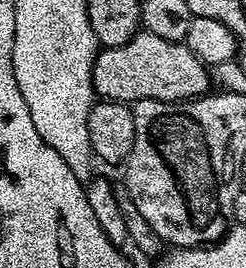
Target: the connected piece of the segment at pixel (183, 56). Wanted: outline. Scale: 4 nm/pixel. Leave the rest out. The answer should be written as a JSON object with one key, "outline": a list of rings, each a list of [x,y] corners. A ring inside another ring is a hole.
{"outline":[[[140,32],[125,44],[100,49],[95,56],[91,84],[100,99],[112,102],[134,104],[140,98],[152,98],[158,102],[185,102],[206,95],[212,89],[211,78],[207,74],[210,74],[208,67],[183,42],[161,40],[161,36]]]}

